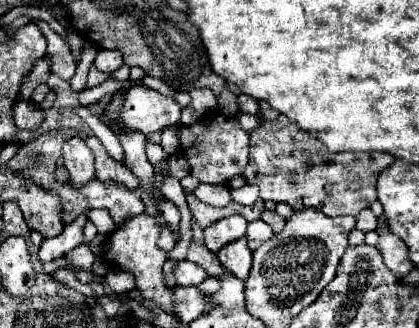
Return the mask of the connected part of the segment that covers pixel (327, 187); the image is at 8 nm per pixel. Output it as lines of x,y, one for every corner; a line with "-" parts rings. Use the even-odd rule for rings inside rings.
279,114
277,120
263,122
251,134
251,154
249,164
243,172
243,178
255,174
273,174
269,176
269,200
279,200
291,204
295,210
317,208
327,216
349,214
357,216
361,208
367,208
375,198
375,182
383,168
387,168
395,158
387,152
349,152
349,154
329,154
327,146
321,140
315,140
309,132
303,132
287,116
-
283,168
297,168
285,170
-
283,170
283,178
281,178
-
281,188
281,190
279,190

